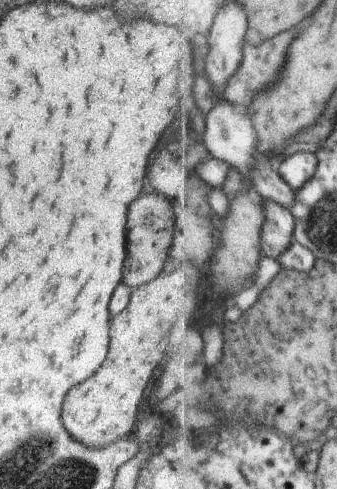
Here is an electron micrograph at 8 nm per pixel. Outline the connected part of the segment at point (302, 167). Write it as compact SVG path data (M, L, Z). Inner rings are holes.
M297 152L281 164L278 172L297 191L316 173L318 164L316 153Z

